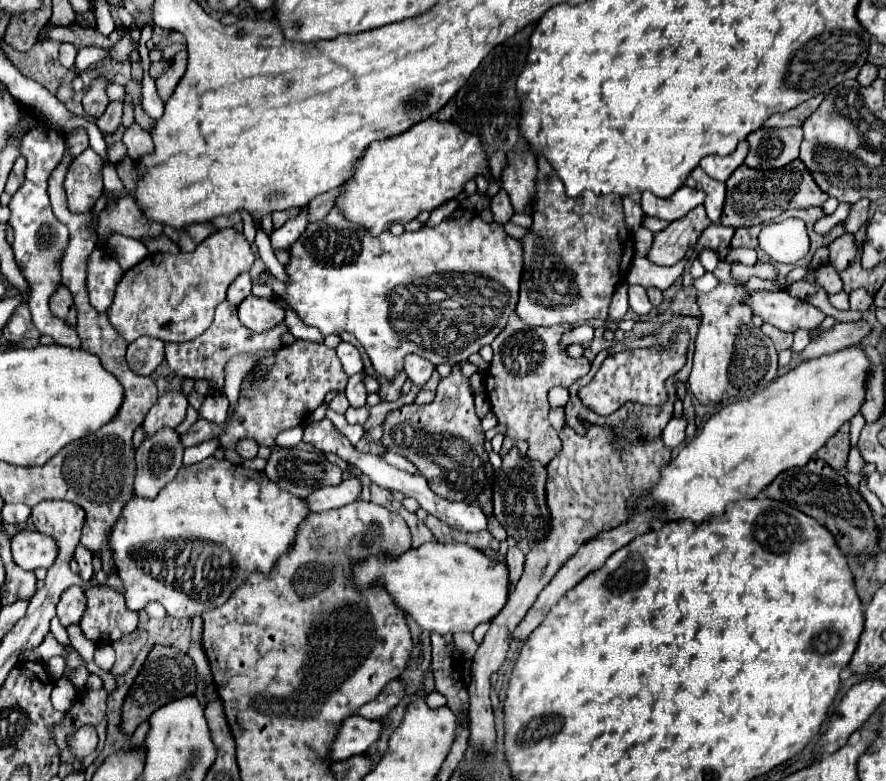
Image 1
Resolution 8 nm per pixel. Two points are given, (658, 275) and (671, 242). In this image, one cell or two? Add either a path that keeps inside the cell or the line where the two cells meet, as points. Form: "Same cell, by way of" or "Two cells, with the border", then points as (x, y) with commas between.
Two cells, with the border (646, 257), (654, 264), (668, 267), (682, 261), (689, 248), (693, 248)

